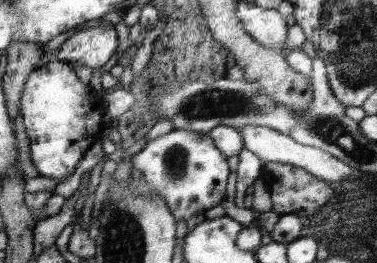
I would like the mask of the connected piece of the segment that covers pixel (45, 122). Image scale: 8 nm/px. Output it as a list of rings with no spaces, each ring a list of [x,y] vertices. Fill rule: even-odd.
[[[50,60],[46,66],[32,70],[24,85],[24,92],[19,104],[20,119],[24,121],[25,131],[30,139],[30,156],[40,176],[54,178],[58,183],[66,180],[74,173],[76,164],[84,158],[94,142],[98,142],[98,134],[102,130],[102,114],[105,105],[92,87],[85,84],[74,74],[70,65],[66,66],[59,60]]]

